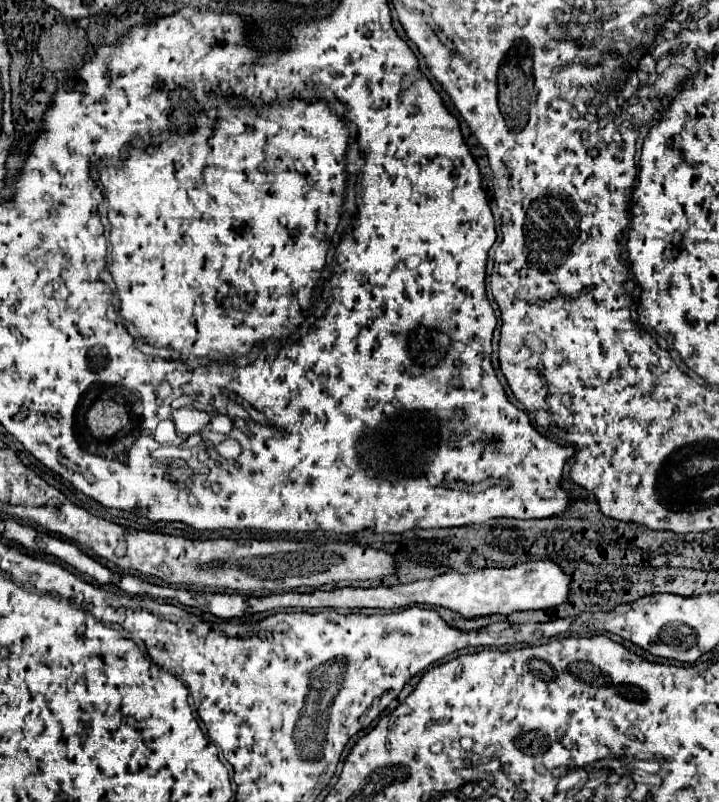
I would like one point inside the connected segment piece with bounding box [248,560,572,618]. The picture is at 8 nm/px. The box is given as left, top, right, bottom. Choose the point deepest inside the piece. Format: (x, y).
(543, 584)

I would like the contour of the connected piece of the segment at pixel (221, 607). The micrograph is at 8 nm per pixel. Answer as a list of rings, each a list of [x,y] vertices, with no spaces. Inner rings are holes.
[[[206,594],[208,610],[218,618],[234,618],[246,614],[246,596],[240,594]]]

